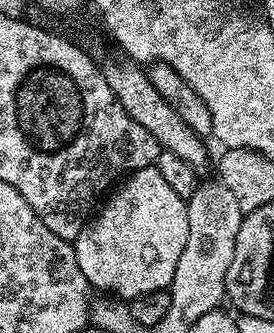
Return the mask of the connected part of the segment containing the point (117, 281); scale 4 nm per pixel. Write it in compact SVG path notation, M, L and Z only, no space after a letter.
M154 166L140 168L138 172L132 173L104 201L104 204L105 209L101 213L98 211L84 224L76 240L72 241L75 258L79 258L79 270L83 270L83 278L87 278L90 289L97 291L98 288L101 291L98 293L108 294L122 302L134 300L143 294L166 291L175 278L175 266L179 266L183 246L187 246L189 227L185 209L186 201L181 200L179 194L171 190L171 186L167 186L163 174L159 174L159 170Z

